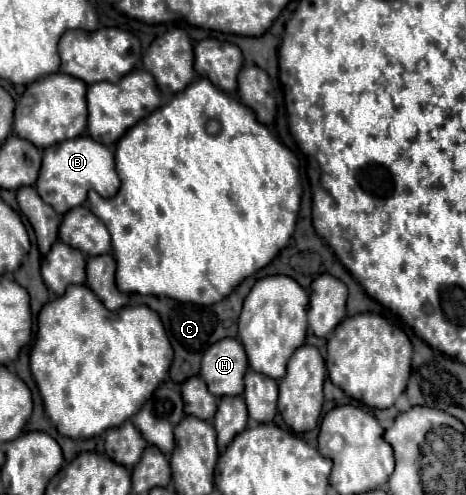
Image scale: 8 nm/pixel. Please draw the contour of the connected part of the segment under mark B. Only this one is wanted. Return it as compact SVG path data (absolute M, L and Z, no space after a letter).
M89 135L51 145L43 153L43 167L35 189L39 197L43 197L43 201L47 201L61 215L71 211L73 207L83 205L91 189L95 189L101 197L115 197L115 193L119 191L119 175L115 171L113 151L105 145L99 145Z

